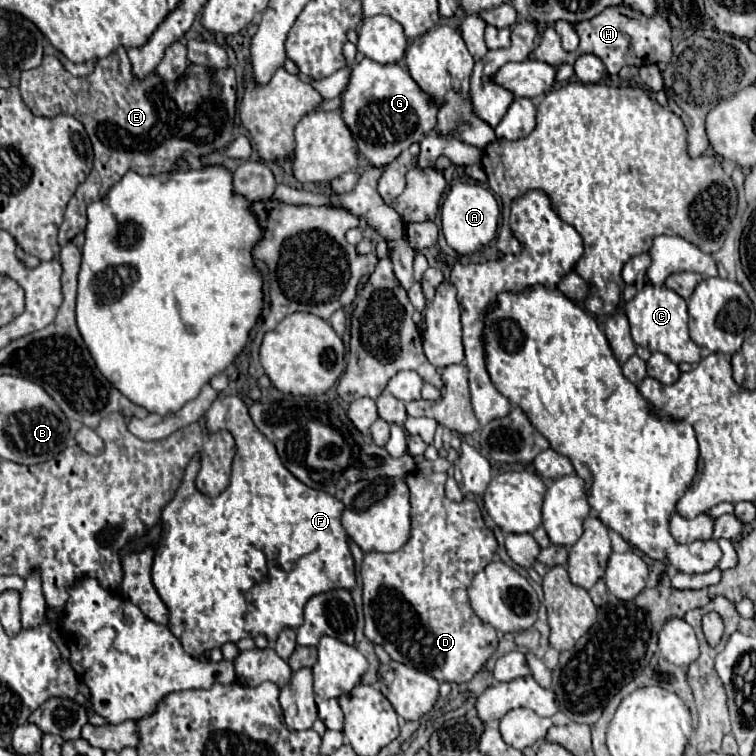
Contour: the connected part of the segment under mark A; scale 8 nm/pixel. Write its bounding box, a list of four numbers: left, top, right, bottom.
[441,182,499,256]

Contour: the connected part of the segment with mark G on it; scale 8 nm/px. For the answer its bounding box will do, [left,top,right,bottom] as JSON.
[341,58,439,166]

